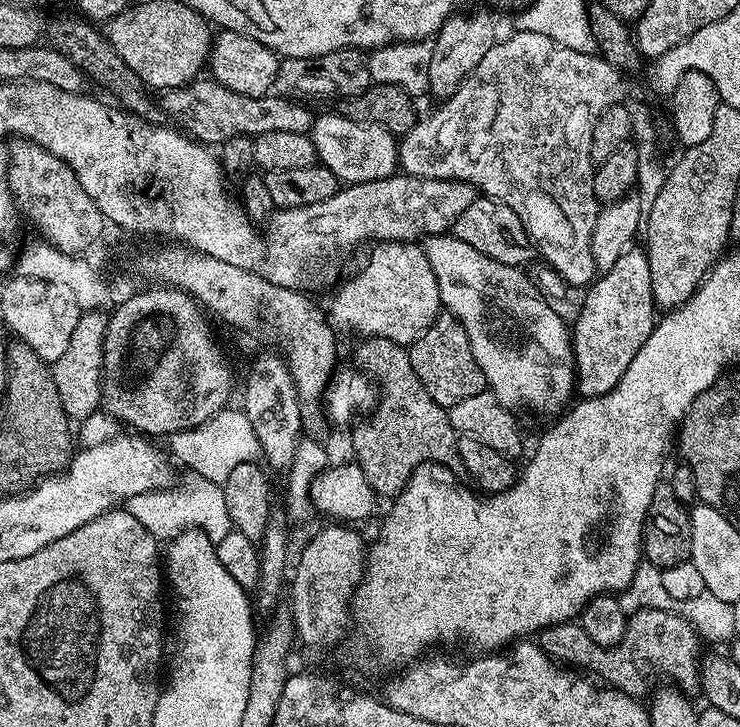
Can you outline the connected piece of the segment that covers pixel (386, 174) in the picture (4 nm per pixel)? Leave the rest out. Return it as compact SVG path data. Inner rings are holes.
M339 114L317 115L310 133L316 147L316 159L329 168L345 185L374 182L397 175L400 163L397 137L389 128L366 122L354 122Z

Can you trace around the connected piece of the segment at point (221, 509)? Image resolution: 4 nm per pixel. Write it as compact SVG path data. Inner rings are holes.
M196 476L181 492L172 491L143 492L141 496L131 496L126 502L126 511L134 514L134 518L138 518L138 522L142 522L142 526L146 526L146 530L150 530L150 534L160 542L171 542L179 532L188 528L206 530L213 542L226 538L226 534L233 531L230 514L226 514L224 489L219 483Z

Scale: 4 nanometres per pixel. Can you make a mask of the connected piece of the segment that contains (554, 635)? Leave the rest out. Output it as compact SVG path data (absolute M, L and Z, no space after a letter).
M662 609L638 610L629 615L622 642L618 642L612 648L603 648L590 642L586 630L582 630L576 622L554 624L544 629L539 633L538 643L553 660L575 666L599 678L605 685L637 698L644 698L647 694L648 683L655 672L665 672L676 683L673 685L684 690L695 689L700 678L701 637L692 624L677 612Z

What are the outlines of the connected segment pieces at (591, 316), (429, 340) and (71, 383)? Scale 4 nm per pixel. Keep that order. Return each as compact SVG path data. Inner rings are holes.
M629 246L610 266L610 270L599 273L596 279L592 281L585 294L585 305L582 312L574 323L572 332L572 355L576 365L575 391L581 397L601 396L614 386L626 374L626 366L634 362L634 354L642 350L642 342L650 338L652 329L658 319L658 309L656 300L652 296L652 287L650 286L650 262L648 261L647 251L643 247Z
M447 310L441 311L433 324L408 348L408 357L422 386L426 386L434 402L443 408L450 409L462 402L462 398L470 398L488 388L486 374L482 374L482 366L478 366L474 350L470 350L466 330Z
M100 310L81 311L70 344L62 356L51 365L54 386L58 386L58 398L62 398L64 412L69 421L79 422L94 414L101 407L104 394L104 330L108 316Z

